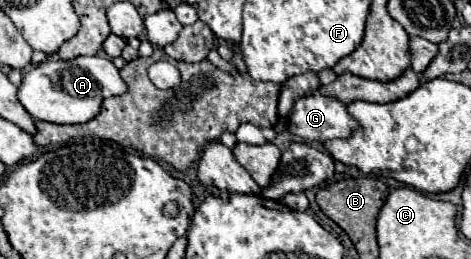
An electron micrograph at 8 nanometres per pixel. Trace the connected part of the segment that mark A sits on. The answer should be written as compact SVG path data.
M76 57L72 61L44 61L24 73L18 87L18 101L38 121L48 123L86 123L100 111L104 95L122 95L126 91L118 69L106 57Z

